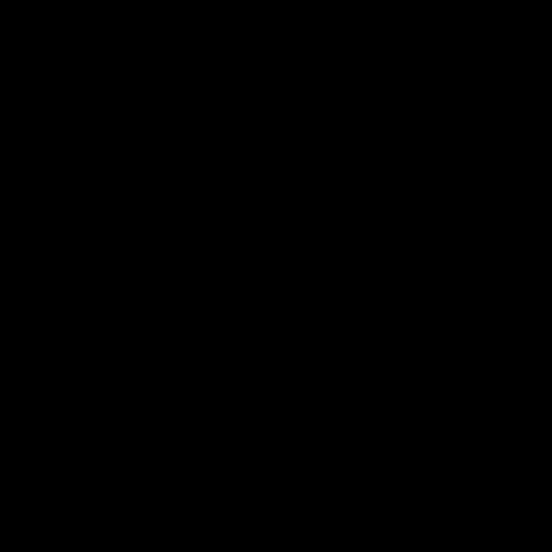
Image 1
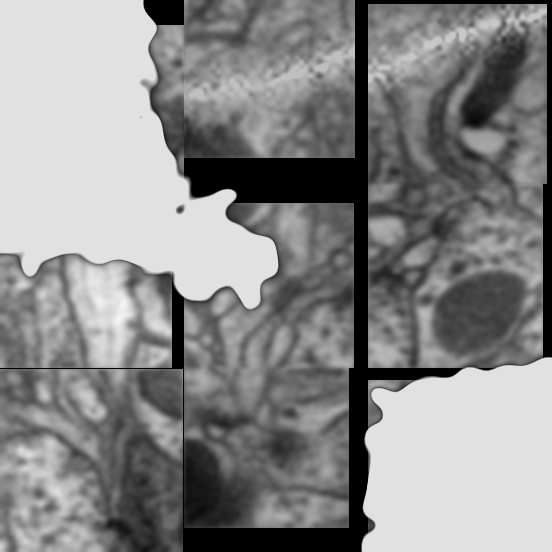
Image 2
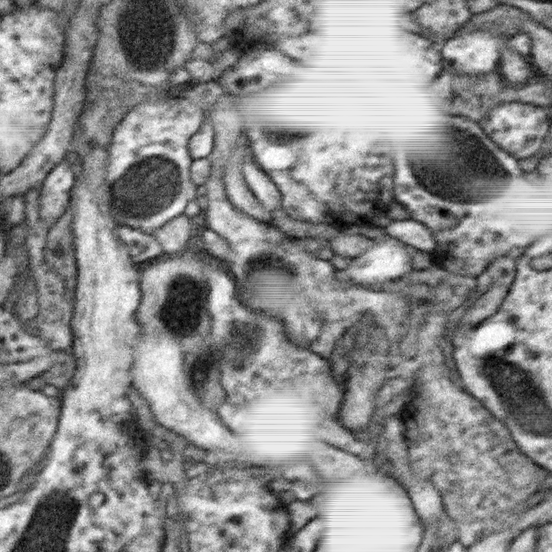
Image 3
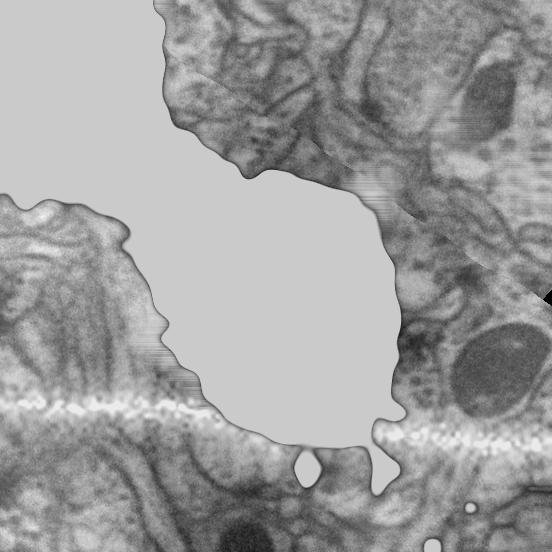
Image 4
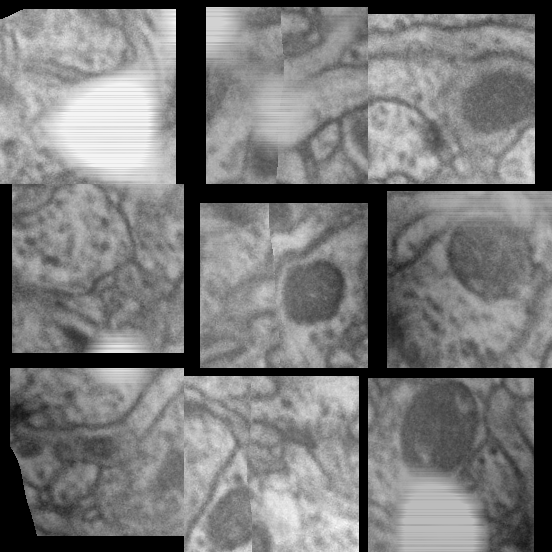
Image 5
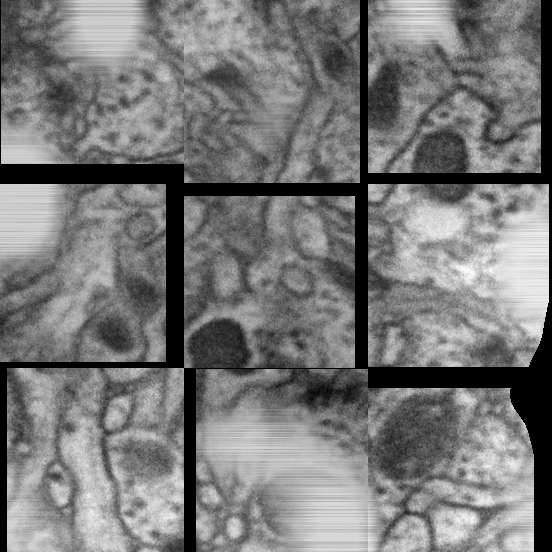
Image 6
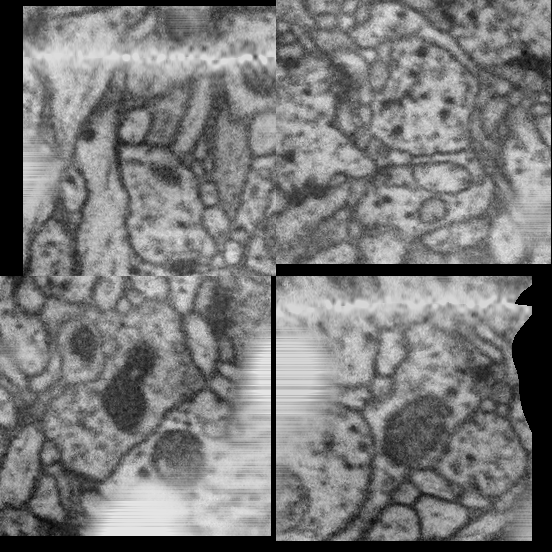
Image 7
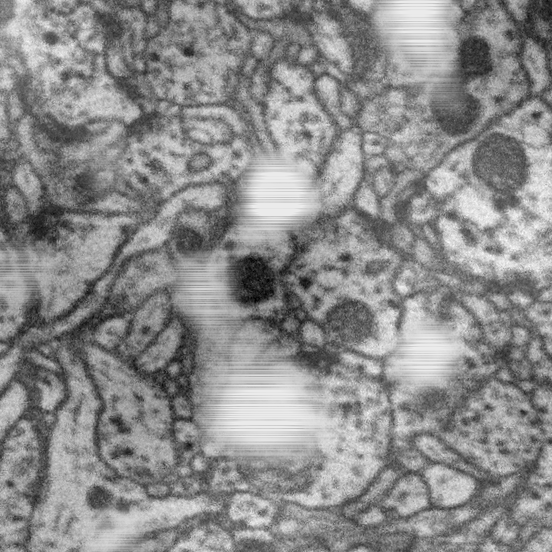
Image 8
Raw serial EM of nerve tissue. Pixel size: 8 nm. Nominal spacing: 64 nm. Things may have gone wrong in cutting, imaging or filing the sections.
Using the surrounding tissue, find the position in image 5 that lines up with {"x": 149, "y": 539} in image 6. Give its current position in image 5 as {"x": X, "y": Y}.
{"x": 415, "y": 116}

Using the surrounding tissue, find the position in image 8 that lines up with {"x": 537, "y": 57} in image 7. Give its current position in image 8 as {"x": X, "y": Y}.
{"x": 312, "y": 18}

